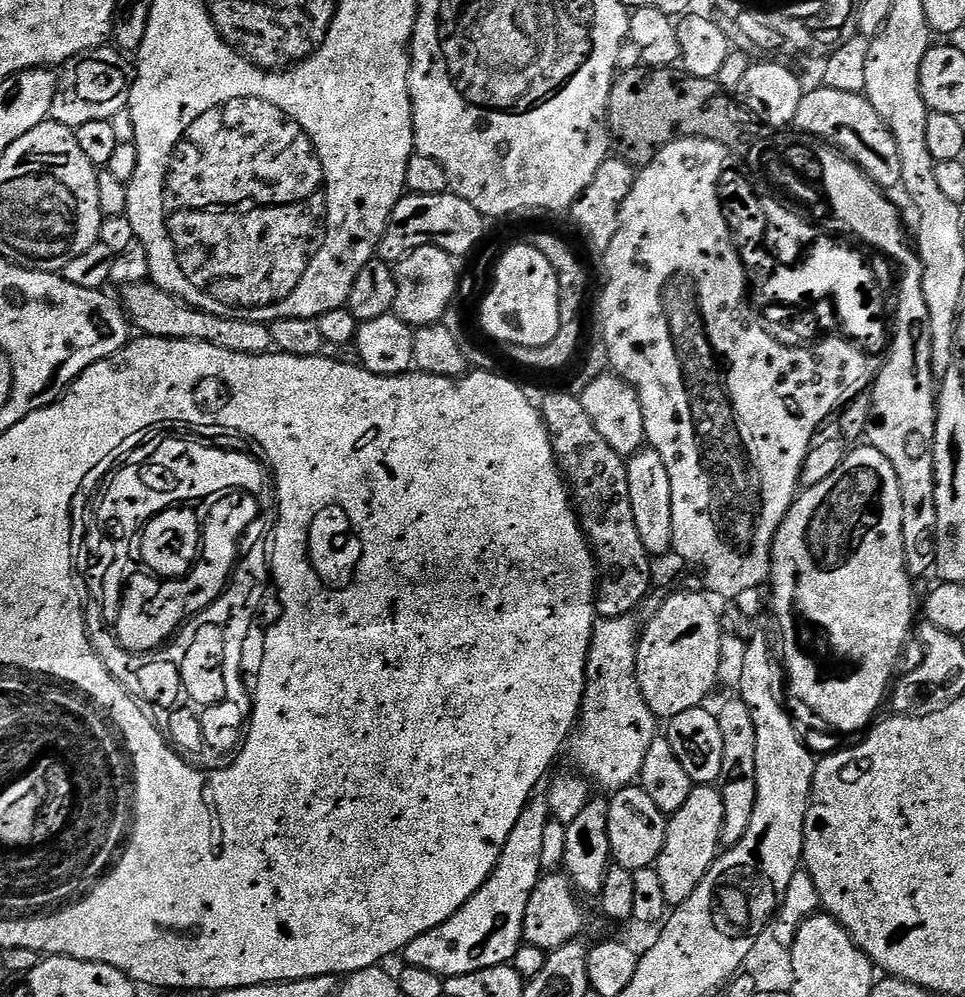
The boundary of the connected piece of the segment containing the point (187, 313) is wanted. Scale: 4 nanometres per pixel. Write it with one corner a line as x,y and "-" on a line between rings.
151,282
123,289
122,307
127,312
129,321
135,327
137,324
139,331
146,336
210,342
214,346
222,346
222,350
234,350
238,354
251,356
262,356
273,351
269,325
249,320
231,320
192,308
184,300
179,300

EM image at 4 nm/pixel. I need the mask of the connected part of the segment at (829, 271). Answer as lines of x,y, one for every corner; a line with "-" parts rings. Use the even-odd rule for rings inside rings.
833,239
828,244
820,244
820,248
816,248
816,256
805,255
799,263
798,281
806,284
804,286
806,296
836,296
836,300
828,300
828,306
836,307
836,310
844,316
844,322
852,334
862,334
862,330
874,330
874,328
886,323
883,315
884,292
880,289
875,274
864,265
863,258
854,249
843,248
840,242

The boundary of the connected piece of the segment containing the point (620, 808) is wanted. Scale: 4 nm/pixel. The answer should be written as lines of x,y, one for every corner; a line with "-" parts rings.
639,786
621,788
615,793
616,797
608,800
608,833
610,834
610,846
612,847
612,859
617,865
624,867
630,873
643,868
651,868
656,859
662,854
666,834
668,833
669,817
658,806
654,806
650,794
646,794

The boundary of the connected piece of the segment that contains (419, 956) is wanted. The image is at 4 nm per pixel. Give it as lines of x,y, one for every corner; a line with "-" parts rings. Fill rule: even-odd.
533,798
524,807
510,838
498,858
498,866
490,878
442,926
414,938
402,953
409,968
430,970
443,976
465,976
474,970
507,964
516,957
524,940
524,919
530,894
538,886
544,864
544,839
548,836
550,813
547,799

